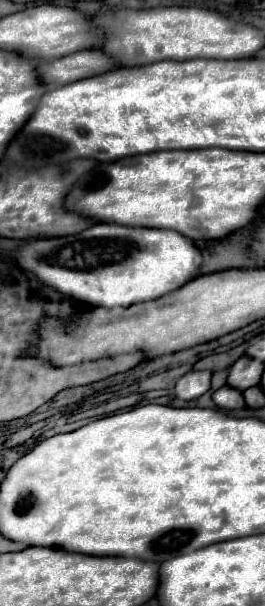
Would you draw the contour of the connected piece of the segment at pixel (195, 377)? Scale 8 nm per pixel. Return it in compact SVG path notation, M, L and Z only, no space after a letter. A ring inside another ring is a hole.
M188 371L176 381L174 395L182 401L192 401L210 389L212 371Z

